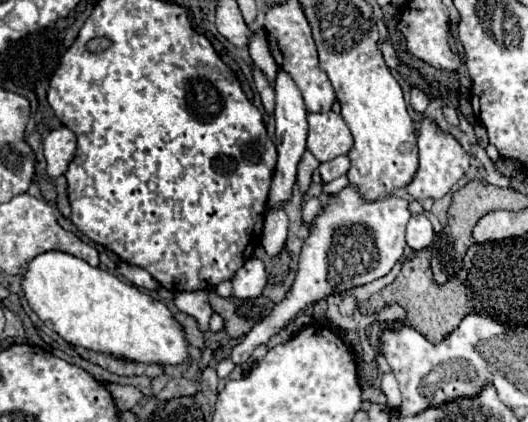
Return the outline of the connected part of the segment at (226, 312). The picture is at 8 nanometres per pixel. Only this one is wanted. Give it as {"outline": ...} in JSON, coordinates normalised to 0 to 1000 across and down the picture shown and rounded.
{"outline":[[[396,692],[396,720],[407,739],[434,763],[434,796],[456,801],[468,791],[491,758],[502,758],[517,735],[517,711],[506,701],[491,701],[479,711],[453,711],[453,706],[419,706],[411,692]]]}

